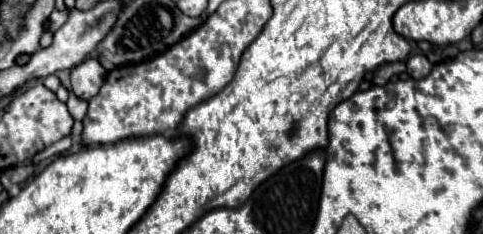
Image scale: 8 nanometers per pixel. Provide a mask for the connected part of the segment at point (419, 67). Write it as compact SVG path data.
M416 54L416 56L410 56L406 60L406 70L408 70L408 74L412 78L420 80L420 78L424 78L432 70L432 64L428 62L428 58L424 54Z

